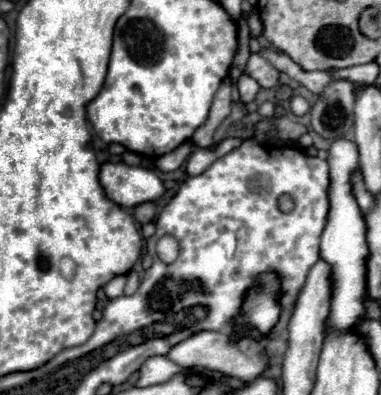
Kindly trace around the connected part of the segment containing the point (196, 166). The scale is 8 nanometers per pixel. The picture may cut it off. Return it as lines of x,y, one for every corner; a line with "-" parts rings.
196,148
187,160
186,172
188,172
188,176
202,174
214,160
216,160
216,154
210,148
208,150
206,148

